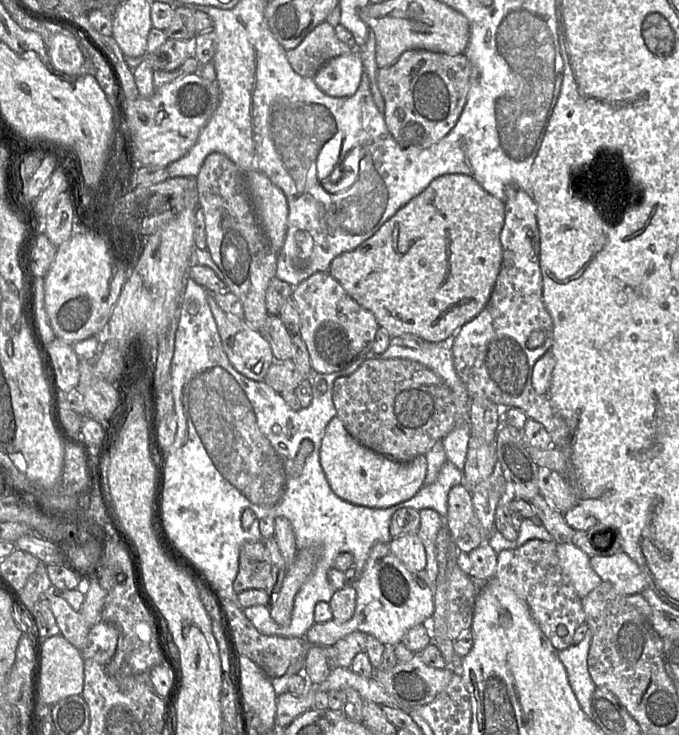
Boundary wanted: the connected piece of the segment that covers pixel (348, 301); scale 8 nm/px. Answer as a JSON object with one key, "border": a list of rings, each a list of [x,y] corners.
{"border":[[[317,272],[293,288],[292,300],[300,315],[299,335],[305,343],[313,371],[330,374],[372,352],[377,330],[374,315],[351,298],[329,272]]]}

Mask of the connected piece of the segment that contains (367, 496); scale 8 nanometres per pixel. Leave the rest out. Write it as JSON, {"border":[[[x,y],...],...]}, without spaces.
{"border":[[[338,417],[331,419],[326,427],[320,447],[320,464],[332,491],[342,500],[368,508],[389,508],[414,497],[424,486],[427,460],[420,455],[409,462],[398,462],[380,455],[357,442],[345,429]]]}

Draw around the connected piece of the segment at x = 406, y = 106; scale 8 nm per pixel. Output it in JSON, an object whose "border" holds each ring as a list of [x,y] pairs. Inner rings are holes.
{"border":[[[408,50],[392,65],[378,68],[377,85],[384,101],[385,124],[403,149],[427,149],[439,142],[457,124],[467,101],[471,64],[464,54],[447,55],[427,50]]]}

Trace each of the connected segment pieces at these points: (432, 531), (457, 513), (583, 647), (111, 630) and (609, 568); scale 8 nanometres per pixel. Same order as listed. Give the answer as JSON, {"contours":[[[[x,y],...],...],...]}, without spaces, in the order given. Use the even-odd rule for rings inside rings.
{"contours":[[[[422,509],[419,514],[420,526],[417,536],[422,541],[426,553],[427,563],[424,571],[429,580],[435,583],[438,576],[436,537],[439,529],[445,524],[445,520],[433,509]]],[[[464,483],[454,486],[449,492],[446,526],[457,549],[468,554],[489,543],[492,536],[482,529],[472,503],[471,492]]],[[[587,631],[582,642],[573,644],[558,652],[560,661],[565,667],[568,682],[582,710],[592,716],[591,699],[597,688],[588,672],[587,657],[592,640],[592,633]]],[[[99,621],[90,628],[87,644],[81,650],[82,657],[107,665],[116,652],[118,638],[119,632],[112,623]]],[[[623,551],[612,556],[592,556],[590,565],[602,581],[609,582],[621,595],[641,593],[648,587],[638,564]]]]}

